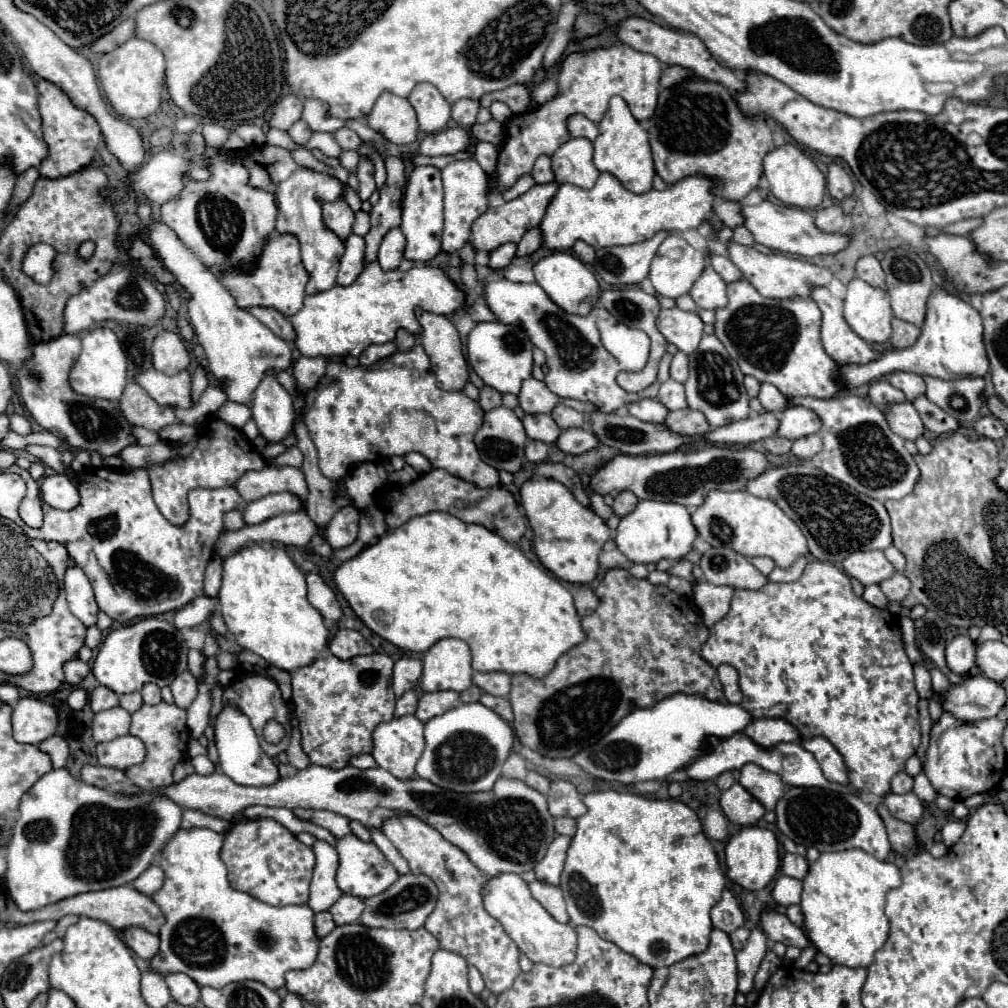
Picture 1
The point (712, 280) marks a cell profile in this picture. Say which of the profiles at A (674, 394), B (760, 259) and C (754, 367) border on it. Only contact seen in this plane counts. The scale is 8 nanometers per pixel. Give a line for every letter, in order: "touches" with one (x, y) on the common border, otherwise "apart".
A: apart
B: apart
C: touches (727, 299)

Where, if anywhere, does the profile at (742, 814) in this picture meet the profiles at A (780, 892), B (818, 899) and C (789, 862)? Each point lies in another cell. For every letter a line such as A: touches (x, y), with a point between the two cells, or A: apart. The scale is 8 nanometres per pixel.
A: apart
B: apart
C: apart

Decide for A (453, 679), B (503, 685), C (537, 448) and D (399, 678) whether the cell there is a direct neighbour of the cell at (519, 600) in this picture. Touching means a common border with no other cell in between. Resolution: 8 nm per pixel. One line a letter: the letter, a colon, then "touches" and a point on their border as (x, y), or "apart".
A: touches (458, 639)
B: touches (493, 671)
C: apart
D: touches (409, 653)

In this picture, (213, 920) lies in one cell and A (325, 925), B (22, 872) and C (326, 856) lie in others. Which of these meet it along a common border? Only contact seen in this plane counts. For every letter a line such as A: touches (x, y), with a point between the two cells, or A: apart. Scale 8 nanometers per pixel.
A: touches (314, 927)
B: touches (167, 841)
C: touches (311, 908)

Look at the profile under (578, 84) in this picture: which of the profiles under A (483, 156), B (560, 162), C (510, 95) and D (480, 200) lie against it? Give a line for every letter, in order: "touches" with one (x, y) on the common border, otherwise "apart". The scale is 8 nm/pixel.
A: touches (495, 163)
B: touches (560, 145)
C: touches (520, 112)
D: touches (486, 186)

